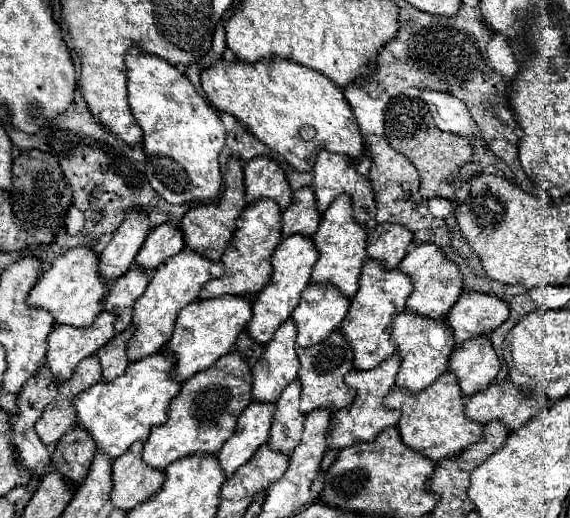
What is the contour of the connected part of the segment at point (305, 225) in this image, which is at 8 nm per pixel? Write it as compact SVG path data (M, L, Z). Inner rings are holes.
M303 188L293 192L293 202L283 214L283 238L301 234L301 236L315 236L319 226L321 214L315 208L315 196L311 188Z

